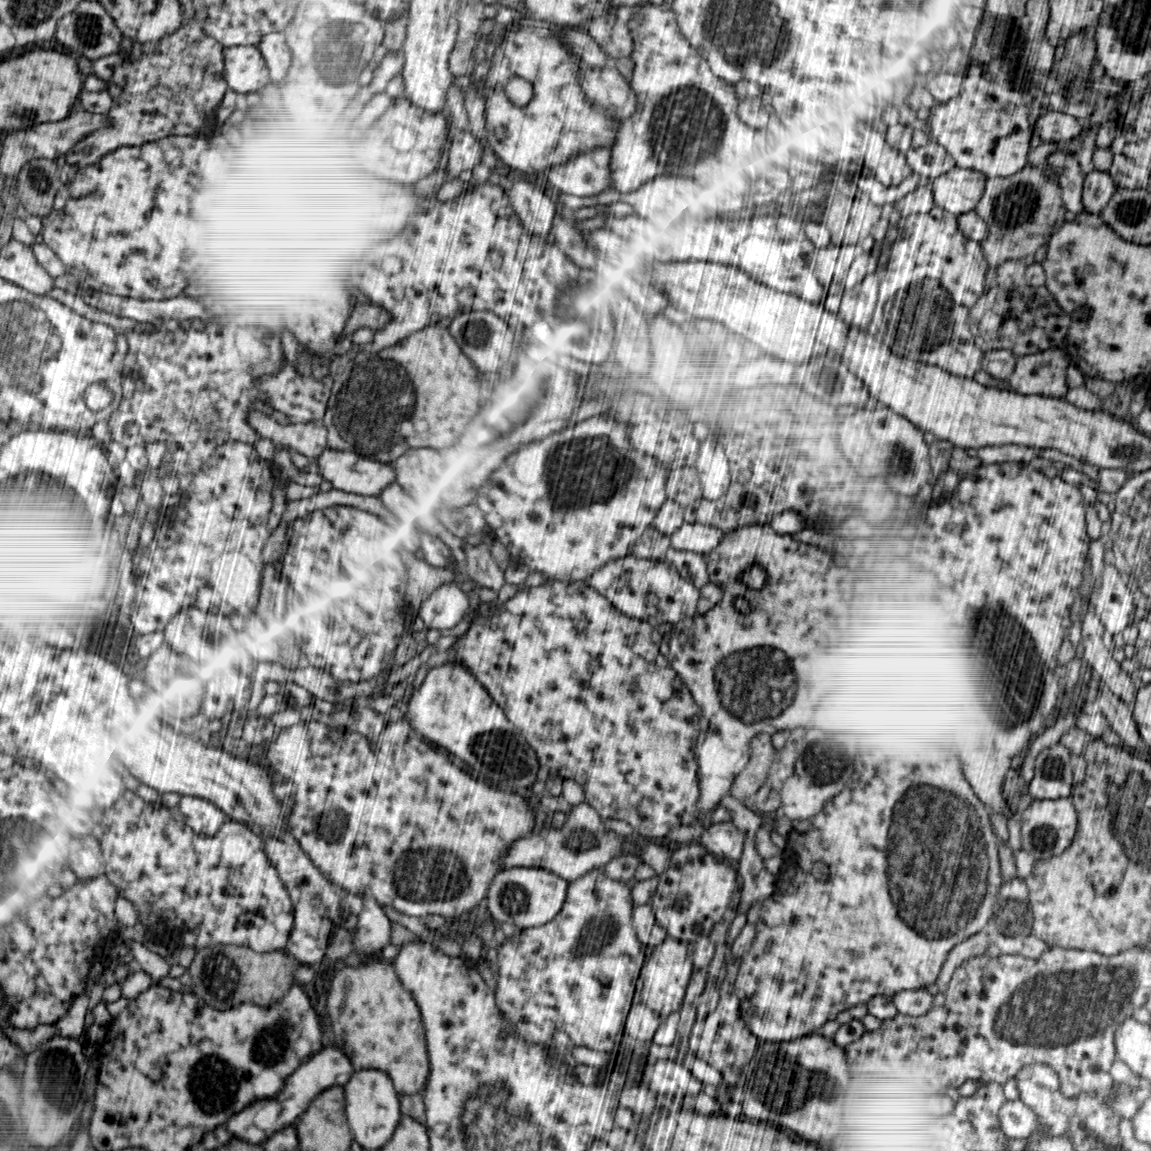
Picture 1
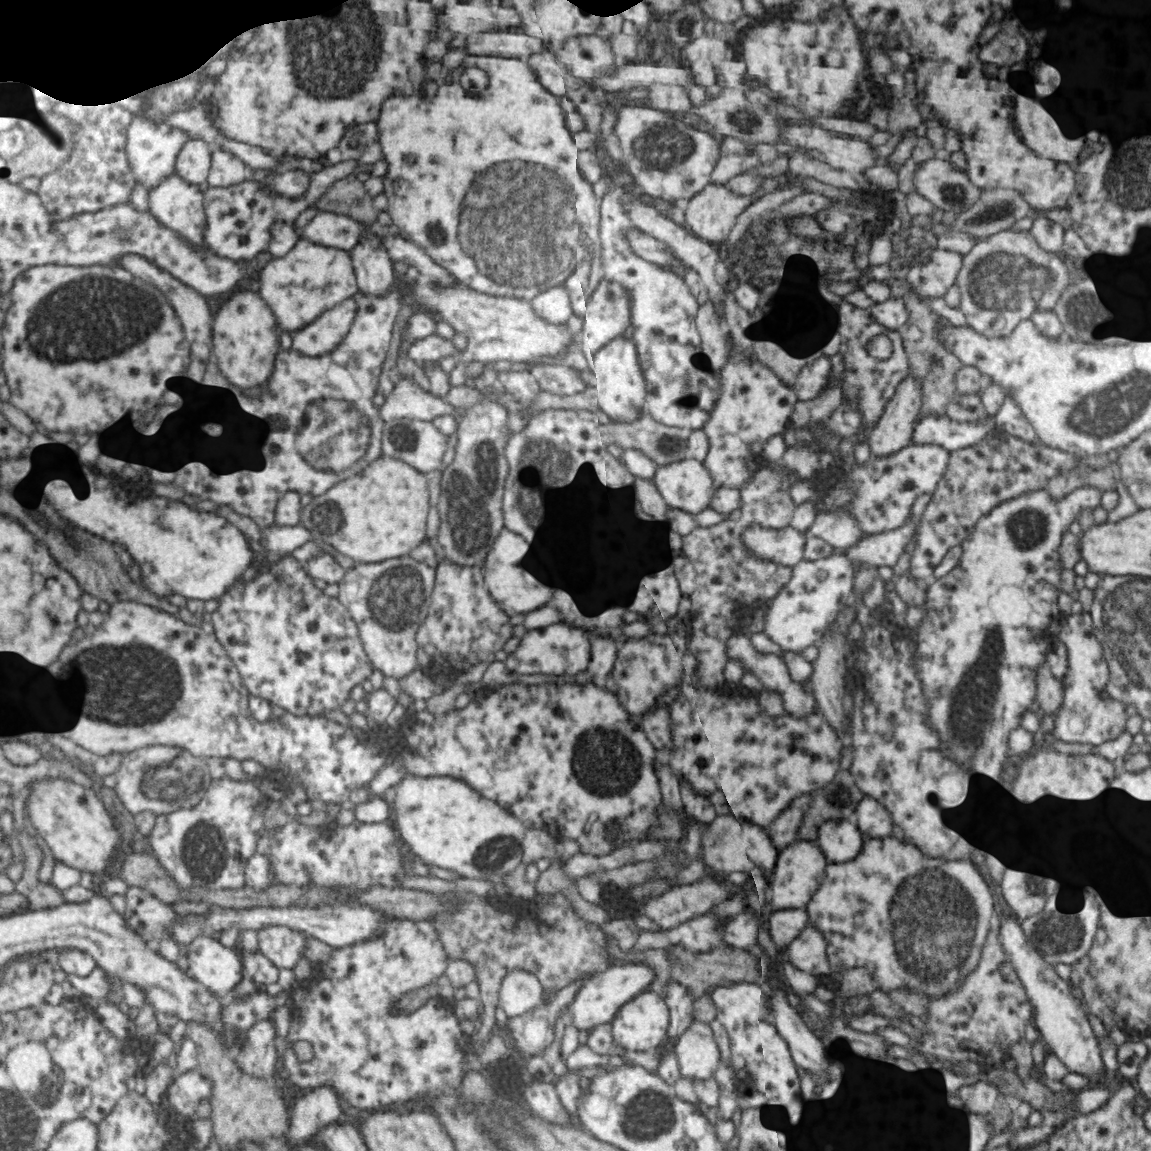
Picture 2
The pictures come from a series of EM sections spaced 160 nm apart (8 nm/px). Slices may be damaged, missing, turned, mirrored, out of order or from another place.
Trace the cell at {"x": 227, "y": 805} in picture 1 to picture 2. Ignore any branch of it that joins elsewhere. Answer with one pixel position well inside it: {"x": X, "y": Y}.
{"x": 71, "y": 819}

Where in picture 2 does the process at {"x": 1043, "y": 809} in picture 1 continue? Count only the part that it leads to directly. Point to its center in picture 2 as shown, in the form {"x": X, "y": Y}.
{"x": 1064, "y": 932}

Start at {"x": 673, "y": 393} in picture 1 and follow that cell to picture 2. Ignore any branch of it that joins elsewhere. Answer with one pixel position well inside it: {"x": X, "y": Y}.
{"x": 685, "y": 484}

